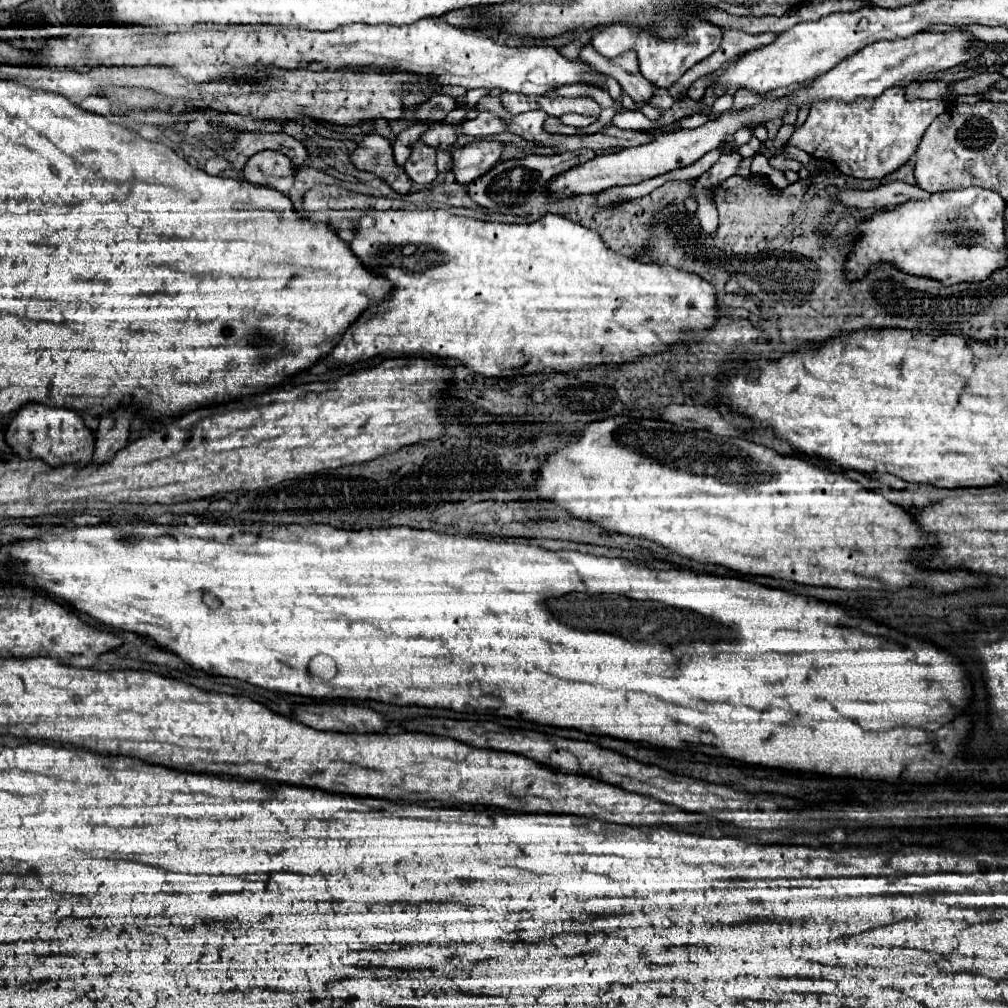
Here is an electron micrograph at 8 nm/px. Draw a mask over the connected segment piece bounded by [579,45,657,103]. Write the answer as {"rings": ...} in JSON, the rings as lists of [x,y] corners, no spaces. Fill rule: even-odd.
{"rings":[[[587,45],[587,47],[583,47],[579,57],[583,61],[587,61],[593,69],[603,71],[605,75],[617,79],[619,85],[623,87],[623,93],[627,93],[635,103],[647,103],[655,95],[657,87],[653,83],[645,81],[643,75],[639,73],[635,53],[625,53],[615,59],[607,59],[607,57],[599,55],[591,45]]]}

